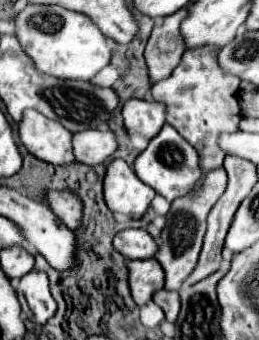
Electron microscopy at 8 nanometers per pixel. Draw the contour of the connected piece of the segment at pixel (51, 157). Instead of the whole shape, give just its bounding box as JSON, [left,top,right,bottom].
[18,110,74,164]

